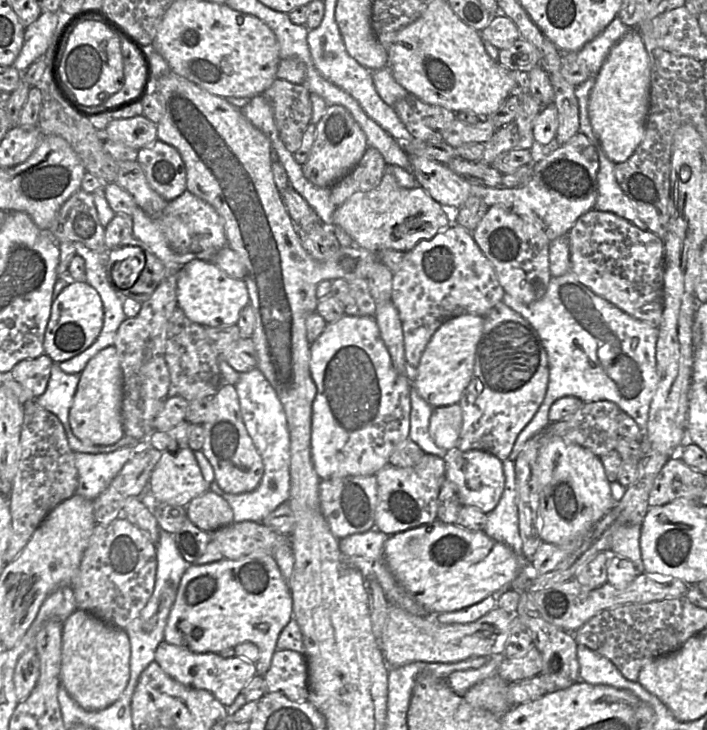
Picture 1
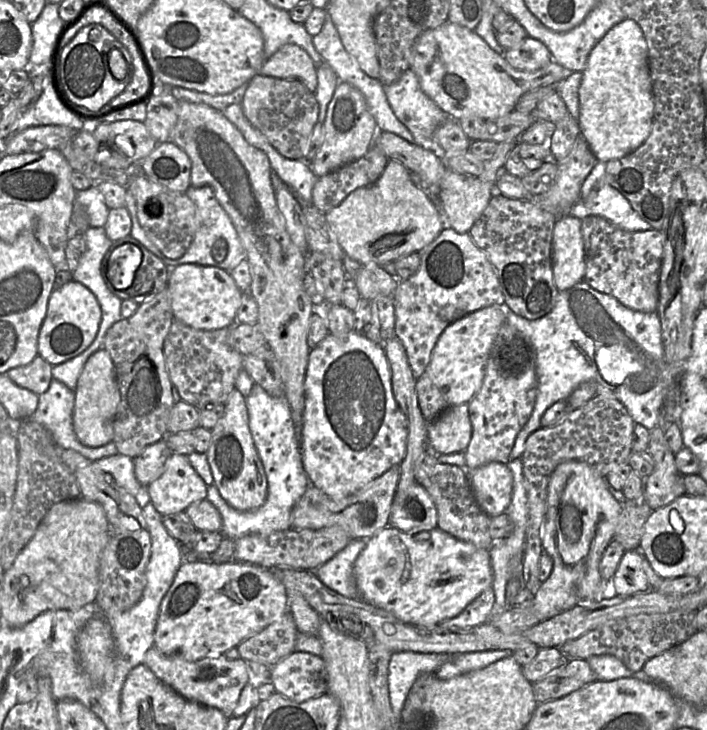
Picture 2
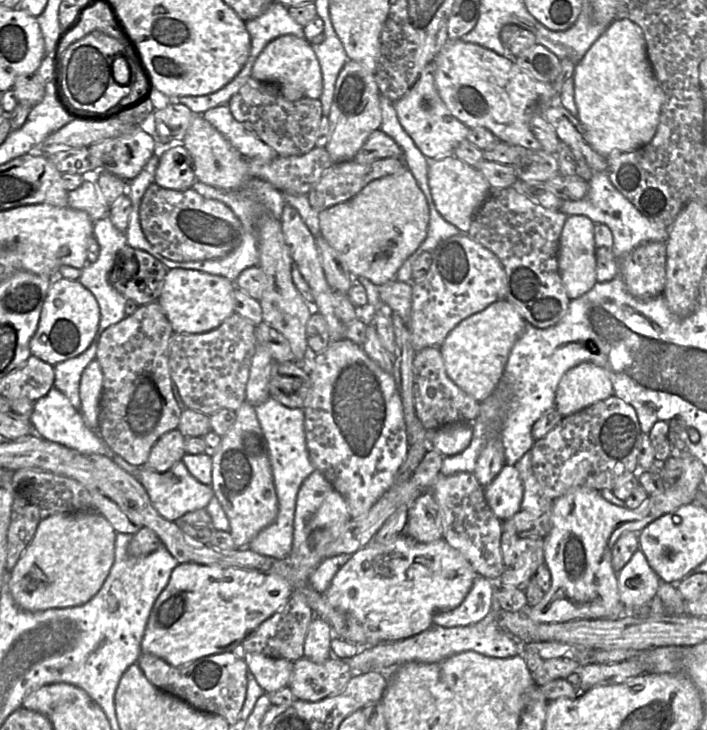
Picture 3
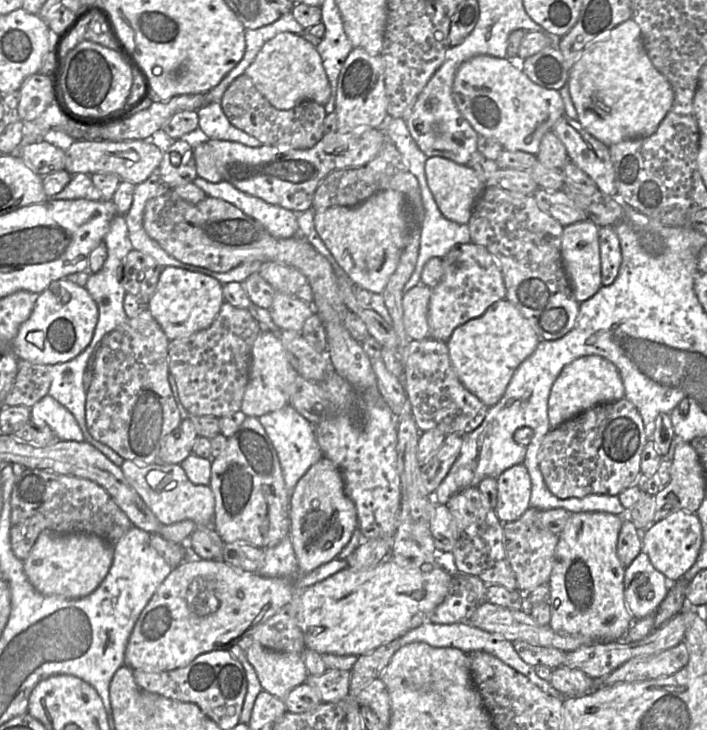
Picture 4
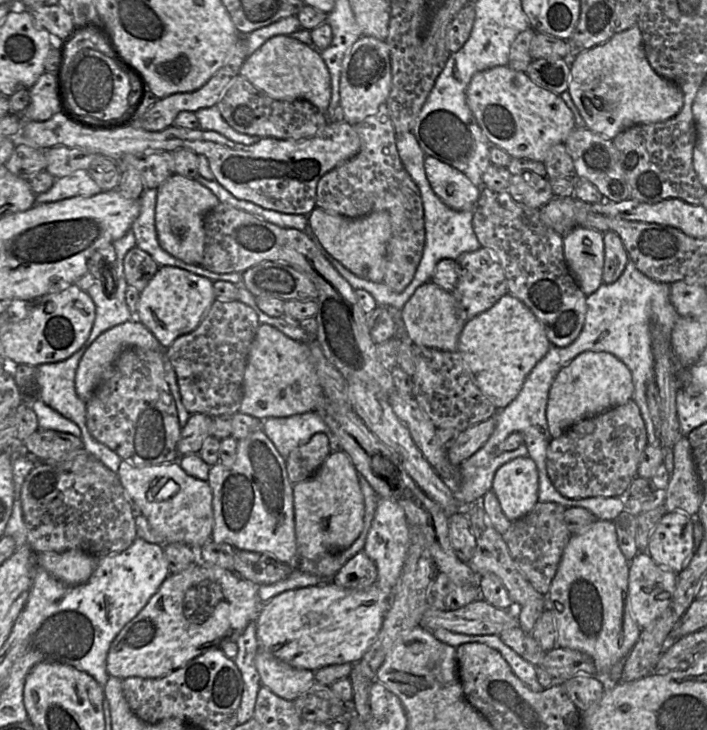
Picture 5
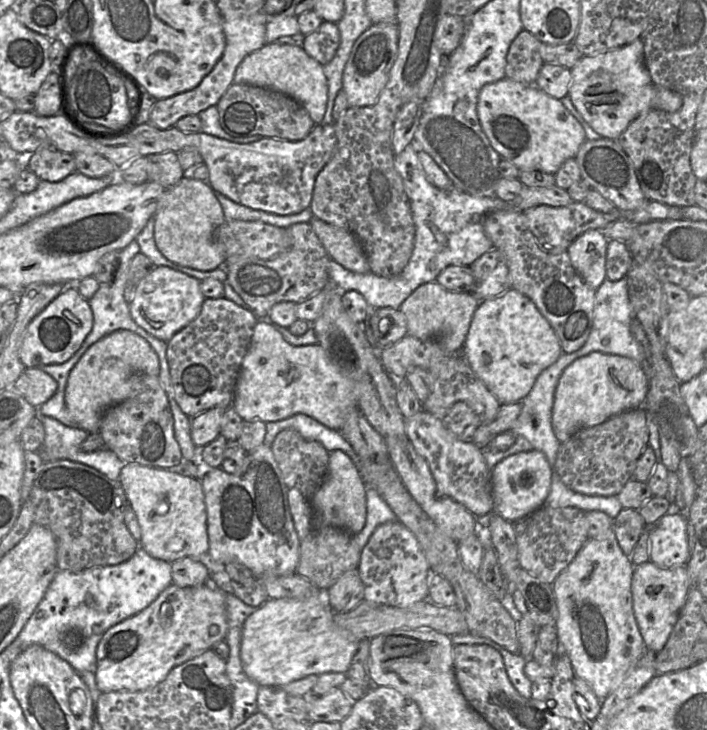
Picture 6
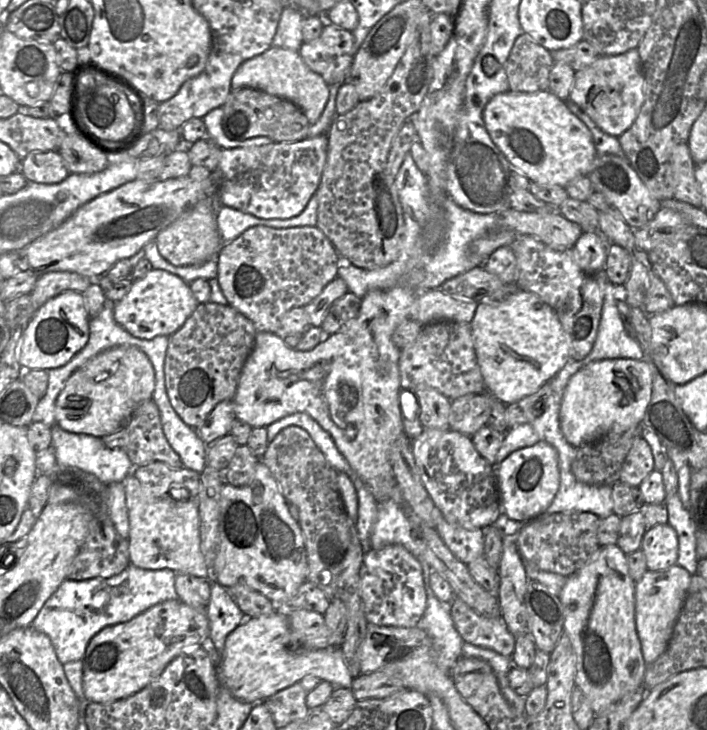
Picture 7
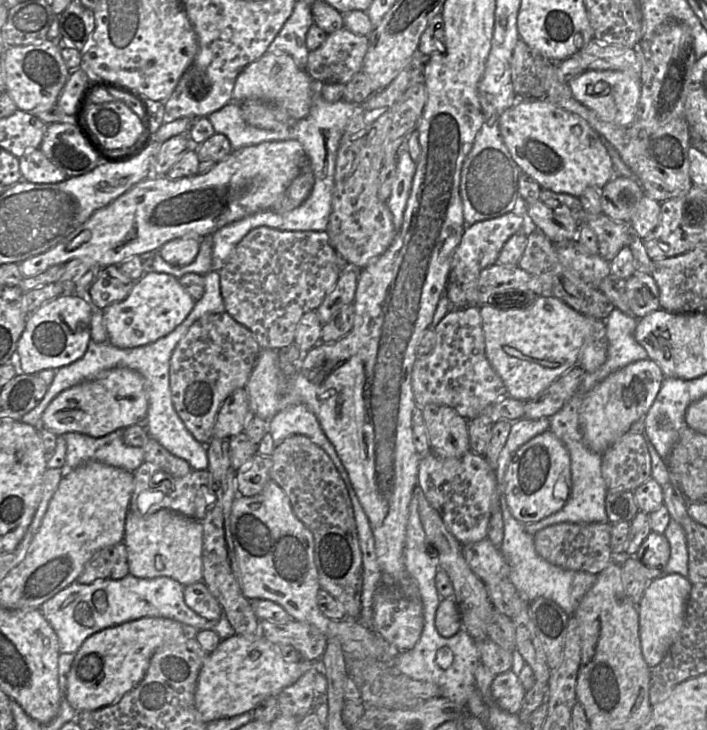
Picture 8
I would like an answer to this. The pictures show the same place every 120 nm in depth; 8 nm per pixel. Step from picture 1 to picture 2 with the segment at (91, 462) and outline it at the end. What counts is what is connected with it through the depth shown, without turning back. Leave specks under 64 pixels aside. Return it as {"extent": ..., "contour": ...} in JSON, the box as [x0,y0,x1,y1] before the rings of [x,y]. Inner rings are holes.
{"extent":[93,454,150,509],"contour":[[[115,454],[93,461],[96,466],[112,475],[115,482],[130,493],[137,501],[141,509],[150,502],[148,489],[141,485],[134,475],[134,459]]]}

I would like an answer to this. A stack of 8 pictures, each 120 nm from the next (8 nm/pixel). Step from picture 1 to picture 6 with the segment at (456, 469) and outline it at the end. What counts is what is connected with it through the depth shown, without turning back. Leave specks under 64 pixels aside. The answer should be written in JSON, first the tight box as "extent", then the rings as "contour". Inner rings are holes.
{"extent":[492,450,552,523],"contour":[[[538,450],[519,452],[495,465],[492,469],[492,492],[495,512],[516,523],[546,505],[550,492],[552,469],[546,456]]]}

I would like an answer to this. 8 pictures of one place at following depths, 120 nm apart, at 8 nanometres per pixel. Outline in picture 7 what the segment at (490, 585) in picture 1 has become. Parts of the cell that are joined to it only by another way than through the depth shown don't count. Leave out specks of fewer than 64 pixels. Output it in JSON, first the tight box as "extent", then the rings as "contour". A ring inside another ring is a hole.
{"extent":[216,608,355,703],"contour":[[[277,608],[275,612],[269,615],[262,615],[255,618],[246,618],[242,624],[240,624],[232,633],[228,635],[223,654],[222,656],[219,655],[219,663],[216,665],[216,668],[217,668],[217,675],[218,675],[220,687],[226,688],[235,698],[248,703],[263,703],[265,699],[269,698],[270,696],[274,695],[275,693],[283,689],[286,689],[288,687],[293,686],[296,683],[299,683],[306,676],[318,677],[321,680],[325,680],[332,683],[335,687],[351,688],[355,676],[348,667],[344,655],[340,650],[340,647],[331,647],[325,649],[300,648],[297,649],[296,651],[291,651],[288,648],[288,645],[290,643],[290,637],[291,637],[291,632],[288,621],[288,611],[286,611],[285,609]]]}

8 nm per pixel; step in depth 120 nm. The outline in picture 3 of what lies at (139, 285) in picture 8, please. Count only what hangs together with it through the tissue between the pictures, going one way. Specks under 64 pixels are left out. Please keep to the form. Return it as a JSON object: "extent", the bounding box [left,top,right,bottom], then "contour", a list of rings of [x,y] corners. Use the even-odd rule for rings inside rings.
{"extent":[158,268,236,334],"contour":[[[172,268],[164,278],[158,303],[174,333],[199,334],[217,328],[234,312],[236,285],[229,279],[194,269]]]}

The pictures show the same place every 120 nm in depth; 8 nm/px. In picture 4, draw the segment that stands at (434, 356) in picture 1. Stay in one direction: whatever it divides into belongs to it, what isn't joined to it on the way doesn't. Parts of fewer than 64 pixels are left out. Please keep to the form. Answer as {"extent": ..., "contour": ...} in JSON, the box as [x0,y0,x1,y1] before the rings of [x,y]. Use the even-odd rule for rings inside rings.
{"extent":[447,299,540,408],"contour":[[[502,299],[492,304],[482,316],[457,327],[447,346],[460,382],[489,408],[501,400],[516,369],[535,351],[540,340],[518,308]]]}

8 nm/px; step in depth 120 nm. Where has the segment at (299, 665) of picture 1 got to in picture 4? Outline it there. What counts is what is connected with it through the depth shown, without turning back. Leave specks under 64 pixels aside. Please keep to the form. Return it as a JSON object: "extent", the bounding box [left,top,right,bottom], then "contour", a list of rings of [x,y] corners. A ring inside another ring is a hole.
{"extent":[305,670,351,702],"contour":[[[327,670],[319,676],[309,675],[305,683],[317,689],[323,702],[346,699],[349,694],[351,671]]]}

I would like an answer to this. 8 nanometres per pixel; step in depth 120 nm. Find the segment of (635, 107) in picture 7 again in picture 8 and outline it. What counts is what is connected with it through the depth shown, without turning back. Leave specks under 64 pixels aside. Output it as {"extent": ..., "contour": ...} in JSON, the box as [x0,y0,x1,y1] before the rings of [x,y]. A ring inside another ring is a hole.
{"extent":[569,70,641,126],"contour":[[[586,70],[569,82],[573,96],[603,120],[619,126],[633,123],[641,96],[641,80],[622,71]]]}

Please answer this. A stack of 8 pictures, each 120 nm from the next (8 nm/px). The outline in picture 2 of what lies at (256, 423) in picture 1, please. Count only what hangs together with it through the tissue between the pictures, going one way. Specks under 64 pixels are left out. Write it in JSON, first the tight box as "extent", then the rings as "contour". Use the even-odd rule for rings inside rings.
{"extent":[187,384,311,540],"contour":[[[254,384],[250,394],[245,397],[245,403],[253,443],[267,478],[267,497],[261,507],[251,511],[239,511],[231,507],[212,484],[214,480],[206,453],[194,451],[187,455],[189,463],[207,485],[206,499],[221,514],[224,537],[233,540],[251,534],[267,535],[292,529],[292,510],[311,484],[303,467],[300,442],[296,436],[290,407],[285,398],[272,397],[261,386]]]}

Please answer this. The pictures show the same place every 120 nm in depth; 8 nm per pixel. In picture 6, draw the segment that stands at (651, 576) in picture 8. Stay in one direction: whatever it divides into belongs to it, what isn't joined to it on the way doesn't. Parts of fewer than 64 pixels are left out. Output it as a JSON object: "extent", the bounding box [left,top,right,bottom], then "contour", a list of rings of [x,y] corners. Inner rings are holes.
{"extent":[649,513,691,568],"contour":[[[667,513],[649,529],[649,558],[661,568],[685,566],[691,551],[686,513]]]}

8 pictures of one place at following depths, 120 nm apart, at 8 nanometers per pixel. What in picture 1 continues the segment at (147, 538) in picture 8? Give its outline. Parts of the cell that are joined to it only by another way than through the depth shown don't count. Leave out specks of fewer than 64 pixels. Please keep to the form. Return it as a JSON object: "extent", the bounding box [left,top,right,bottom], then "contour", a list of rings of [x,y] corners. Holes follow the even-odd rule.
{"extent":[149,447,209,507],"contour":[[[189,447],[158,454],[149,479],[149,490],[157,502],[181,507],[208,491],[209,485]]]}

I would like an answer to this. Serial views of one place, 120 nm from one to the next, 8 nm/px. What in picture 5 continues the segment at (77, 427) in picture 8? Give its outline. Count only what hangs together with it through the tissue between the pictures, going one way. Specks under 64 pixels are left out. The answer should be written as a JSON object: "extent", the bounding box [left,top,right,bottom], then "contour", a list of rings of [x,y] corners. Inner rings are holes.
{"extent":[75,319,163,402],"contour":[[[138,319],[114,326],[100,334],[89,345],[79,361],[75,375],[75,390],[78,397],[87,402],[102,380],[109,376],[109,368],[114,363],[120,352],[127,347],[141,347],[163,353],[163,347],[156,337]]]}

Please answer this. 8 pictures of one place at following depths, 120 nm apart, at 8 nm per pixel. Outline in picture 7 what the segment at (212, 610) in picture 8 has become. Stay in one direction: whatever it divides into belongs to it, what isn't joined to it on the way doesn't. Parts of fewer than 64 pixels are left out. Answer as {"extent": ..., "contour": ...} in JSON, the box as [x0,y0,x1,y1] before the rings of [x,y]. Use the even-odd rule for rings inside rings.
{"extent":[175,573,210,610],"contour":[[[177,573],[175,589],[179,599],[188,606],[206,610],[210,601],[210,581],[197,576]]]}

